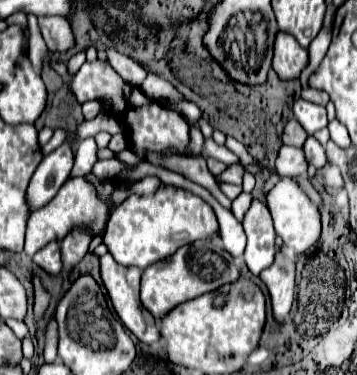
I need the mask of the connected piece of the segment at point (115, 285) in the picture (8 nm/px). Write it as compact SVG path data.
M108 253L100 257L100 277L116 315L138 341L154 343L160 339L160 331L154 317L140 305L140 273L140 269L116 265Z

